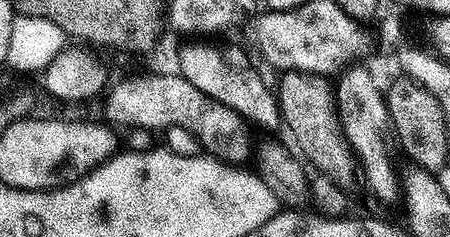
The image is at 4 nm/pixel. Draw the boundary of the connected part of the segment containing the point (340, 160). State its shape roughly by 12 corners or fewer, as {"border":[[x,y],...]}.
{"border":[[282,72],[285,131],[319,173],[346,182],[356,161],[331,81]]}

